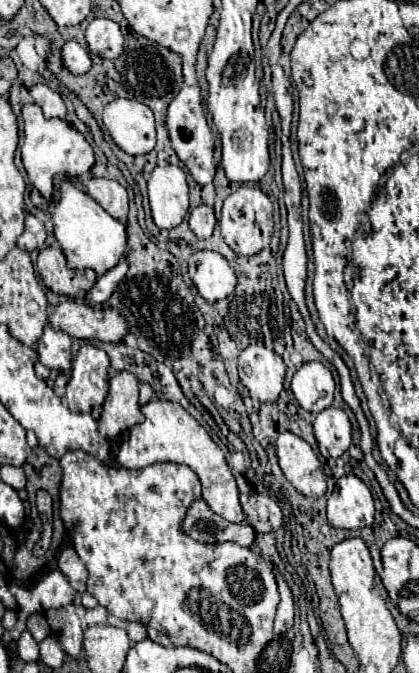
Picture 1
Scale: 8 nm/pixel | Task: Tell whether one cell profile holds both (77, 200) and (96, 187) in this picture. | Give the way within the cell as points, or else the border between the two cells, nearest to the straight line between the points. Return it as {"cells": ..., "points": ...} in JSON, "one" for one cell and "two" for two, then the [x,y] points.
{"cells":"two","points":[[81,187],[110,216],[125,222]]}

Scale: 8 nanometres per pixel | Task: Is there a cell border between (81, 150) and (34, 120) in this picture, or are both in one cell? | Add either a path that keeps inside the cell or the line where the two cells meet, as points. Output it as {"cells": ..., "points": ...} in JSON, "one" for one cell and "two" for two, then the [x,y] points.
{"cells":"one","points":[[61,136]]}

